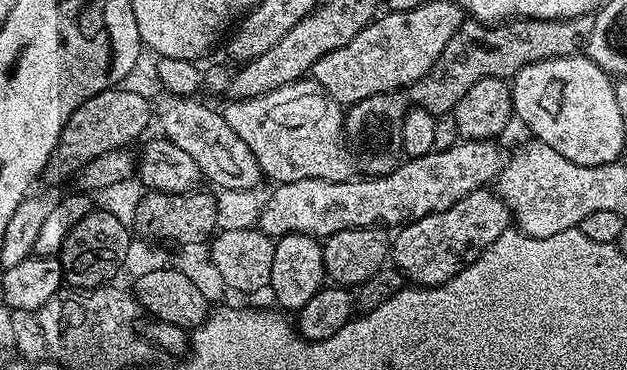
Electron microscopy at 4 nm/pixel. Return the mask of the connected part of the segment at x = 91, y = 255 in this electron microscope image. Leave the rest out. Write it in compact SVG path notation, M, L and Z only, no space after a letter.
M100 209L92 210L91 214L81 221L69 233L63 250L57 258L60 260L64 282L74 290L91 290L109 282L125 264L125 251L129 247L133 235L128 224L122 218L111 215Z

